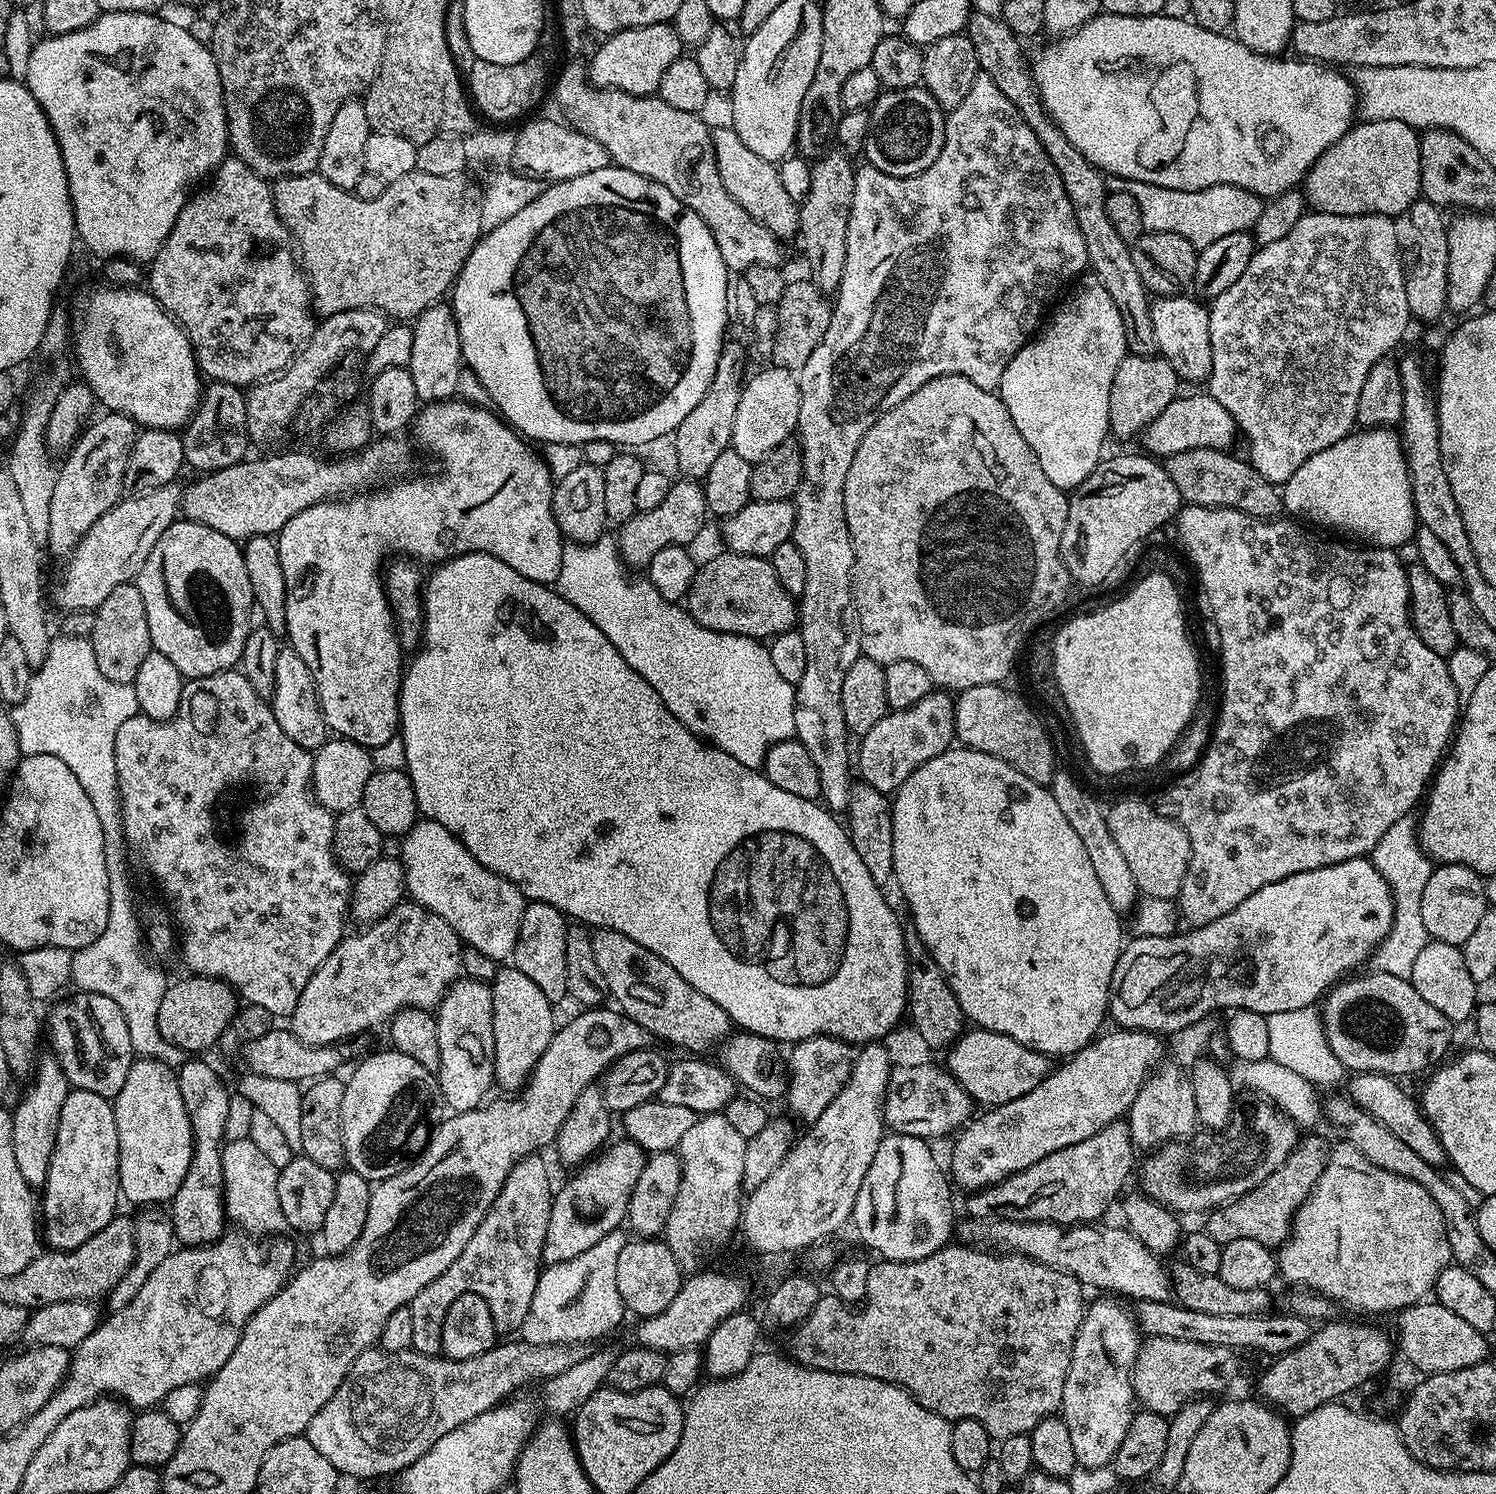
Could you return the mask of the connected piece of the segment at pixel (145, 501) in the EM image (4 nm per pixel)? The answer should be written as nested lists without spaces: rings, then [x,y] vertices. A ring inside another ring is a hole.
[[[173,482],[151,488],[150,491],[139,493],[132,498],[136,500],[121,499],[119,504],[106,510],[106,514],[102,514],[102,518],[98,518],[98,522],[94,522],[94,526],[90,526],[90,530],[67,557],[68,565],[65,566],[64,573],[60,576],[60,585],[56,588],[56,600],[61,604],[61,609],[90,608],[94,610],[109,596],[110,590],[114,590],[114,586],[129,583],[139,573],[146,549],[153,548],[160,535],[177,519],[182,495],[181,485],[178,485],[179,483]]]

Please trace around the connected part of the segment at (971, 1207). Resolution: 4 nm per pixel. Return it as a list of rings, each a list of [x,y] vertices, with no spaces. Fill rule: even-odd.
[[[1117,1122],[1098,1130],[1086,1142],[1078,1142],[1074,1146],[1066,1146],[1020,1172],[1000,1180],[997,1184],[989,1184],[986,1188],[977,1188],[971,1193],[968,1200],[968,1212],[977,1216],[980,1222],[990,1220],[1013,1220],[1014,1222],[1034,1222],[1043,1220],[1045,1224],[1058,1224],[1061,1226],[1080,1226],[1085,1222],[1096,1222],[1100,1215],[1112,1204],[1116,1195],[1119,1197],[1125,1191],[1124,1183],[1128,1175],[1133,1175],[1134,1160],[1132,1164],[1134,1147],[1129,1140],[1127,1127]]]

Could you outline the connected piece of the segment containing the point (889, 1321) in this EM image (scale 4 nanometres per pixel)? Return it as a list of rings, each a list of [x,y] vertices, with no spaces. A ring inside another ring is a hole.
[[[949,1243],[947,1248],[930,1254],[930,1258],[910,1262],[881,1259],[876,1262],[880,1264],[871,1265],[869,1277],[866,1280],[866,1295],[867,1299],[873,1303],[873,1316],[876,1316],[876,1312],[880,1312],[882,1330],[886,1333],[887,1371],[892,1373],[898,1371],[899,1368],[904,1368],[904,1372],[894,1376],[895,1383],[907,1390],[922,1406],[926,1406],[926,1410],[944,1417],[949,1422],[957,1420],[982,1422],[982,1426],[986,1426],[988,1435],[996,1442],[1011,1436],[1027,1436],[1034,1430],[1034,1426],[1038,1426],[1038,1422],[1042,1422],[1048,1416],[1055,1416],[1060,1411],[1062,1390],[1066,1386],[1066,1374],[1070,1370],[1074,1342],[1080,1323],[1084,1321],[1085,1289],[1080,1281],[1069,1272],[1063,1272],[1060,1268],[1043,1264],[1029,1256],[1023,1256],[1021,1252],[1007,1250],[983,1252],[980,1248],[967,1248],[964,1244],[956,1243]]]

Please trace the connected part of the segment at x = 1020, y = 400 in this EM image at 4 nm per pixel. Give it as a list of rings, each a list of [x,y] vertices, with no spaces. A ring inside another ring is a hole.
[[[1099,282],[1091,283],[1082,285],[1073,296],[1066,297],[1057,306],[1052,321],[1048,325],[1045,323],[1039,329],[1038,334],[1033,335],[1023,348],[1018,349],[1010,366],[1006,366],[1006,374],[1002,374],[1002,382],[998,389],[1000,401],[1006,406],[1006,410],[1010,410],[1010,418],[1014,418],[1014,426],[1018,426],[1018,434],[1022,434],[1022,438],[1026,438],[1030,450],[1038,458],[1042,471],[1046,473],[1046,478],[1050,478],[1050,482],[1054,482],[1054,486],[1065,490],[1076,489],[1096,469],[1096,465],[1102,459],[1100,451],[1104,448],[1104,439],[1109,439],[1110,436],[1108,415],[1110,414],[1110,386],[1114,382],[1114,370],[1118,370],[1122,358],[1129,355],[1126,346],[1126,330],[1122,326],[1122,314],[1118,314],[1118,306],[1114,306],[1114,298],[1110,298],[1110,294],[1106,294],[1106,290]]]

